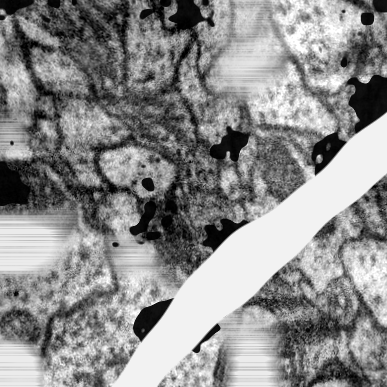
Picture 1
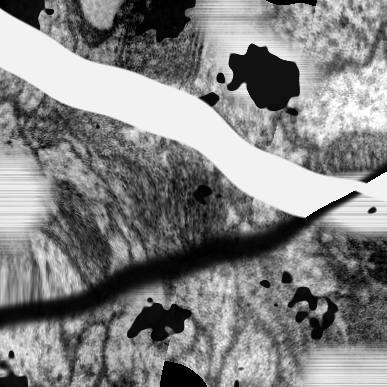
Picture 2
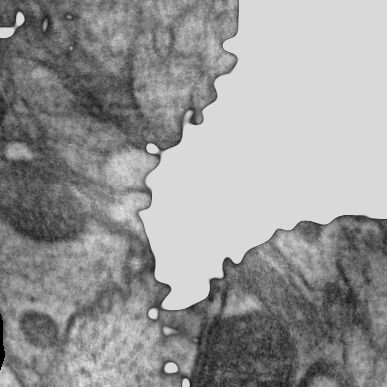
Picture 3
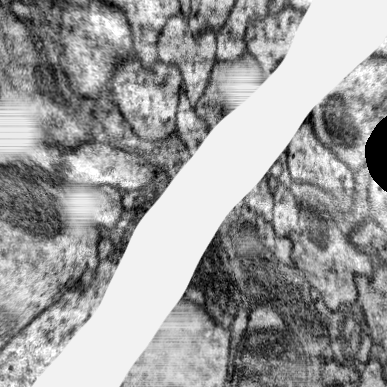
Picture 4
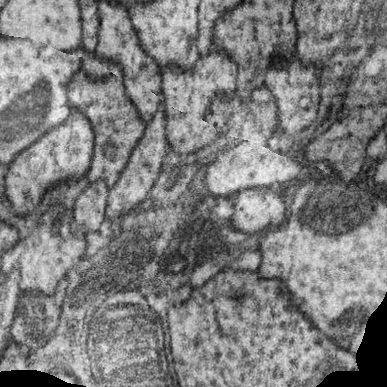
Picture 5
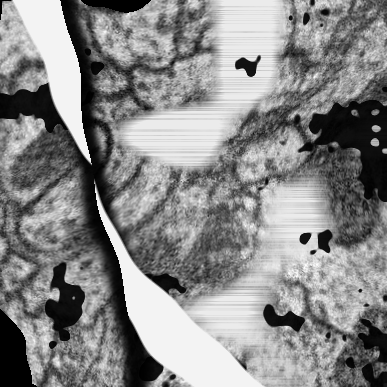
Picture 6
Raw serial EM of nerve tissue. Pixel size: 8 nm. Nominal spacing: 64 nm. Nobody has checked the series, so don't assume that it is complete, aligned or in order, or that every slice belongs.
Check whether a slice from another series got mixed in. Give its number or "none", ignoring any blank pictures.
none

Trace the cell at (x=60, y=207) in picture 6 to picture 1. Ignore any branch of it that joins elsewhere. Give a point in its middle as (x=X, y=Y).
(x=278, y=98)

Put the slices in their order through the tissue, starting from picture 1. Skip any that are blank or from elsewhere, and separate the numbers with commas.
1, 2, 3, 4, 5, 6

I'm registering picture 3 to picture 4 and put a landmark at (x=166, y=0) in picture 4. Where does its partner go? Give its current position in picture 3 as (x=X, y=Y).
(x=184, y=0)

